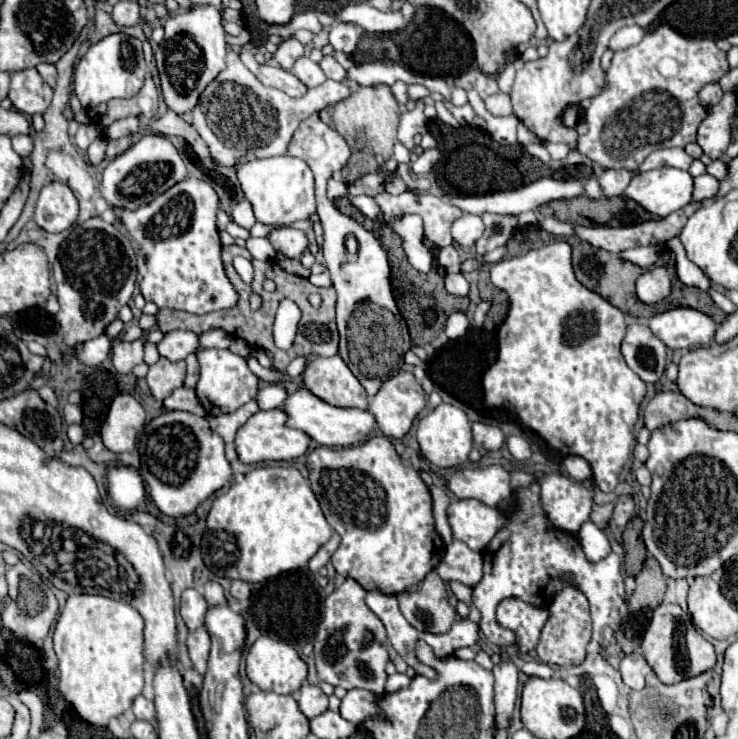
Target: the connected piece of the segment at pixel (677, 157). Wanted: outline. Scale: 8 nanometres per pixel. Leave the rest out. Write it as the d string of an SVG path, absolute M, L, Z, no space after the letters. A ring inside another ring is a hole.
M672 147L672 149L658 149L654 153L650 153L646 157L646 161L640 165L638 171L650 171L650 169L658 169L658 167L676 167L676 169L684 169L688 171L692 163L692 157L686 155L684 149L680 147Z

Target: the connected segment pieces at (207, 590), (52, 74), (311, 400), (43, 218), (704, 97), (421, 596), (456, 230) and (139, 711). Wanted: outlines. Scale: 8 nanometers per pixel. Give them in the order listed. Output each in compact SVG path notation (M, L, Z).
M210 581L204 585L204 599L208 605L218 605L218 603L226 603L226 597L224 597L224 591L220 587L220 583L216 581Z
M42 63L42 65L38 65L36 69L38 69L38 73L42 75L42 79L44 79L50 87L56 85L56 67L54 67L54 65L50 65L50 63Z
M306 387L290 393L286 397L282 409L288 415L288 421L286 421L288 427L304 431L312 441L316 441L318 445L326 445L326 447L356 445L356 443L364 441L370 435L370 431L374 429L374 425L376 425L376 419L368 411L332 407L332 405L324 403L322 399L318 399L316 395L312 395Z
M50 183L40 191L34 221L50 233L70 229L78 219L78 201L64 183Z
M710 83L710 85L706 85L702 91L700 91L700 103L704 105L704 107L712 107L714 103L718 103L720 99L722 99L722 89L720 89L720 85L718 83Z
M430 571L418 591L404 591L398 595L400 611L412 627L428 633L446 633L456 621L456 609L448 603L444 581Z
M466 213L452 225L452 237L460 247L474 247L474 243L482 237L482 233L484 233L484 223L478 215Z
M136 697L134 699L134 705L132 705L132 713L136 715L136 719L142 719L142 721L152 721L154 715L156 715L156 709L154 709L154 703L146 697Z

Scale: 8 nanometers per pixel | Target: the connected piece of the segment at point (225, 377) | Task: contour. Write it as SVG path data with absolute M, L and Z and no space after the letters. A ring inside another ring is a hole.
M200 349L196 351L196 357L200 365L200 381L196 385L196 393L208 415L232 413L256 397L258 377L248 369L244 357L232 353L230 349Z

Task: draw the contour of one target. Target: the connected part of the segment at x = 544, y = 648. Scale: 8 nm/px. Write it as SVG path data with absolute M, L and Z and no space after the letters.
M574 587L562 589L548 607L550 617L542 629L540 641L536 645L536 655L546 665L580 665L586 657L586 645L592 635L592 621L588 611L588 599Z

